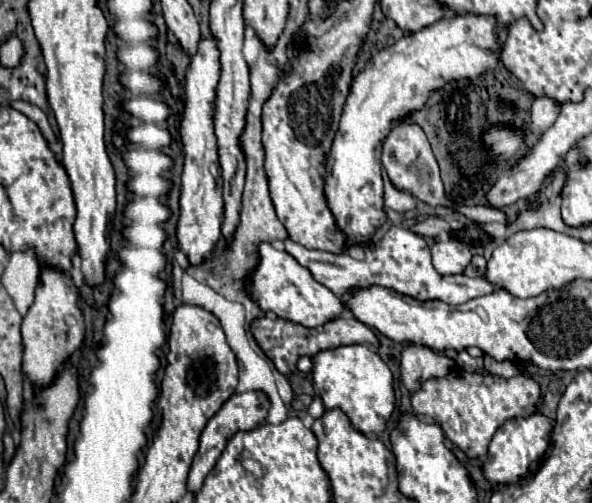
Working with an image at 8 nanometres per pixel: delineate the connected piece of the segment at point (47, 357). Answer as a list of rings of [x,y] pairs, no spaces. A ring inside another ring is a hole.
[[[43,265],[39,283],[35,289],[35,301],[23,317],[23,373],[29,375],[35,387],[45,387],[53,381],[59,367],[83,341],[83,313],[77,305],[79,289],[73,283],[69,271],[59,271],[51,265]]]

